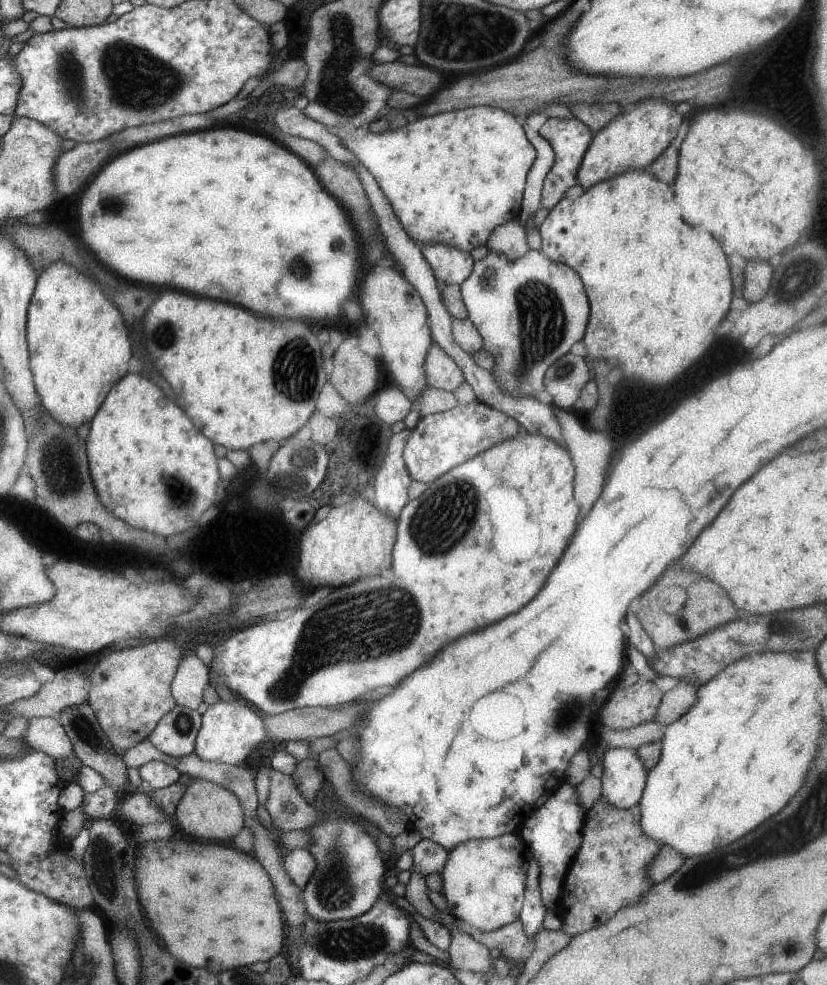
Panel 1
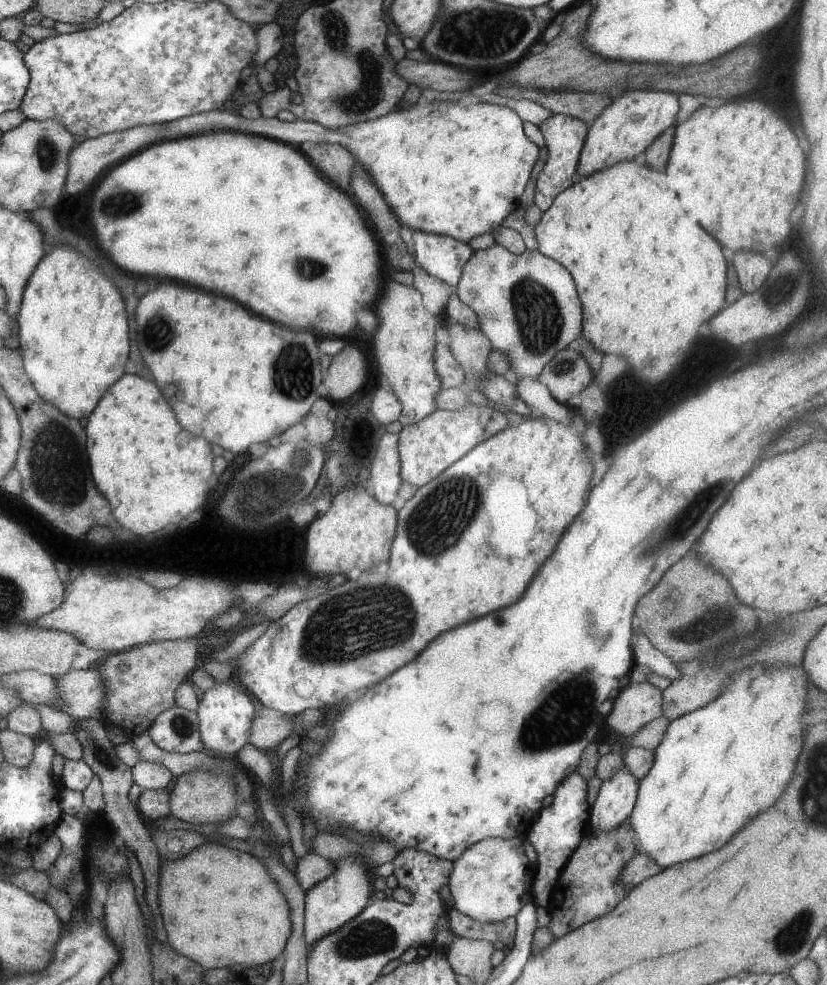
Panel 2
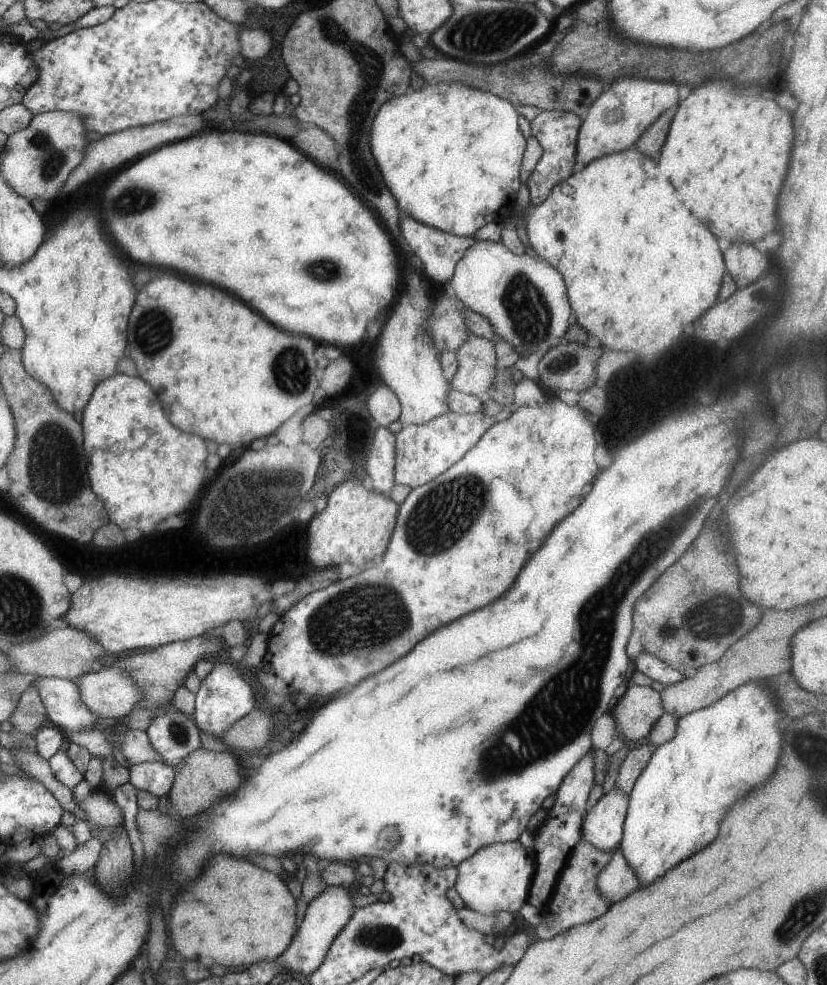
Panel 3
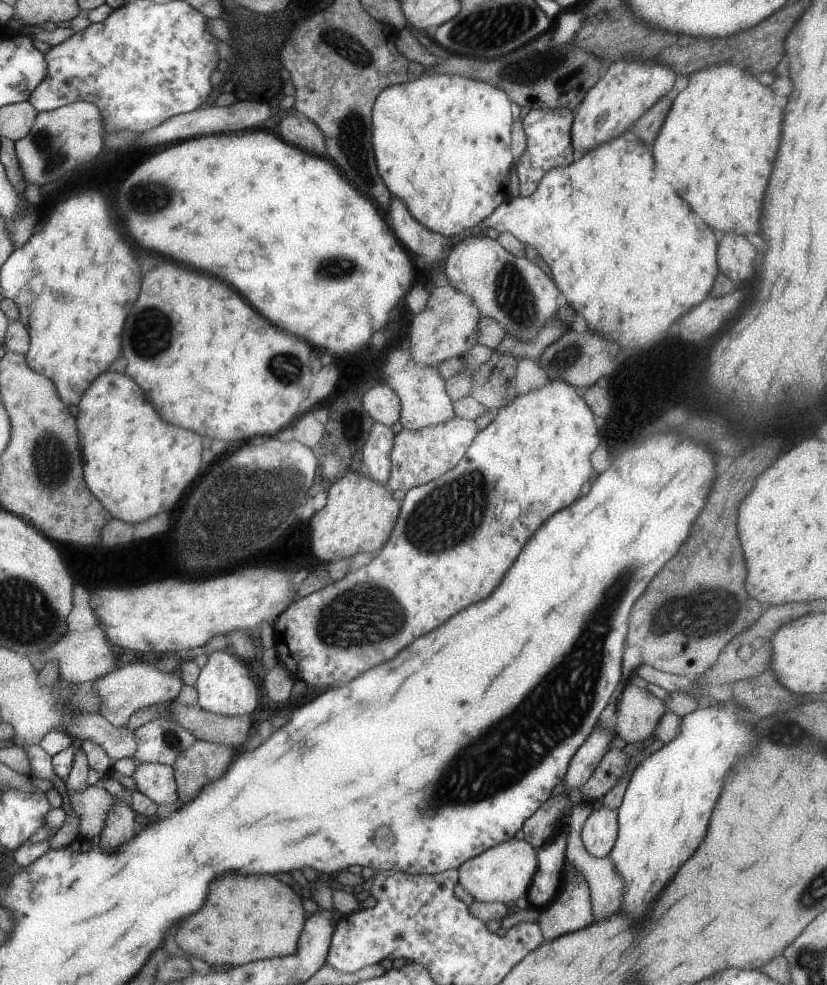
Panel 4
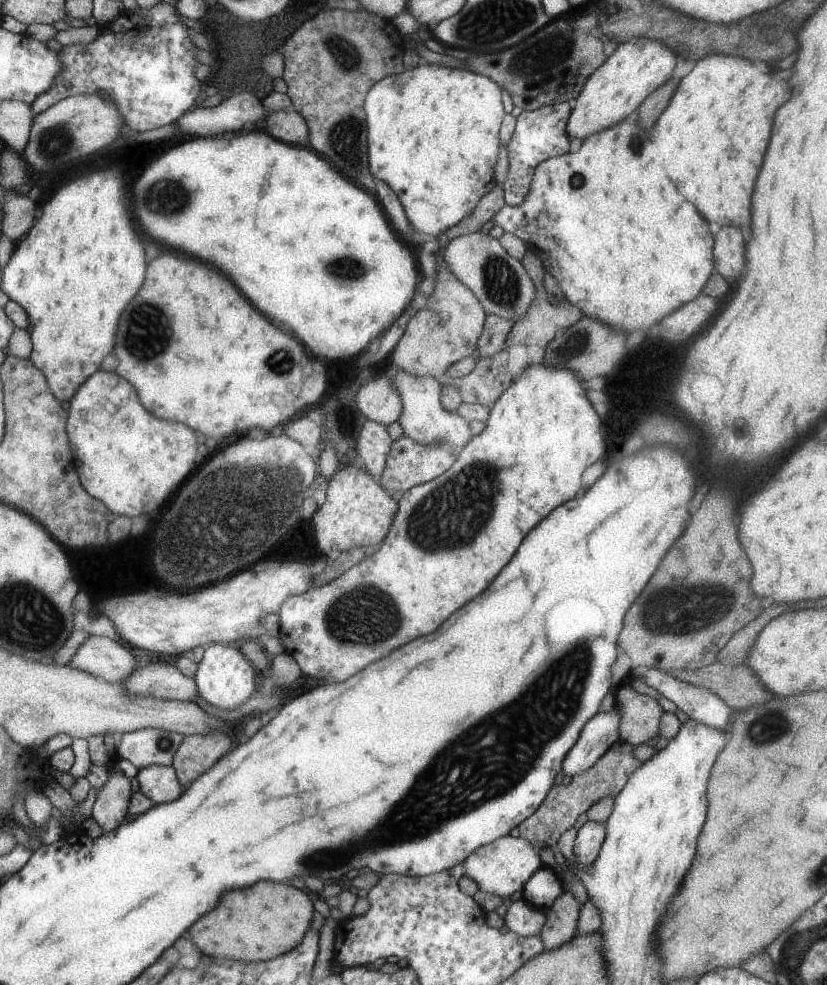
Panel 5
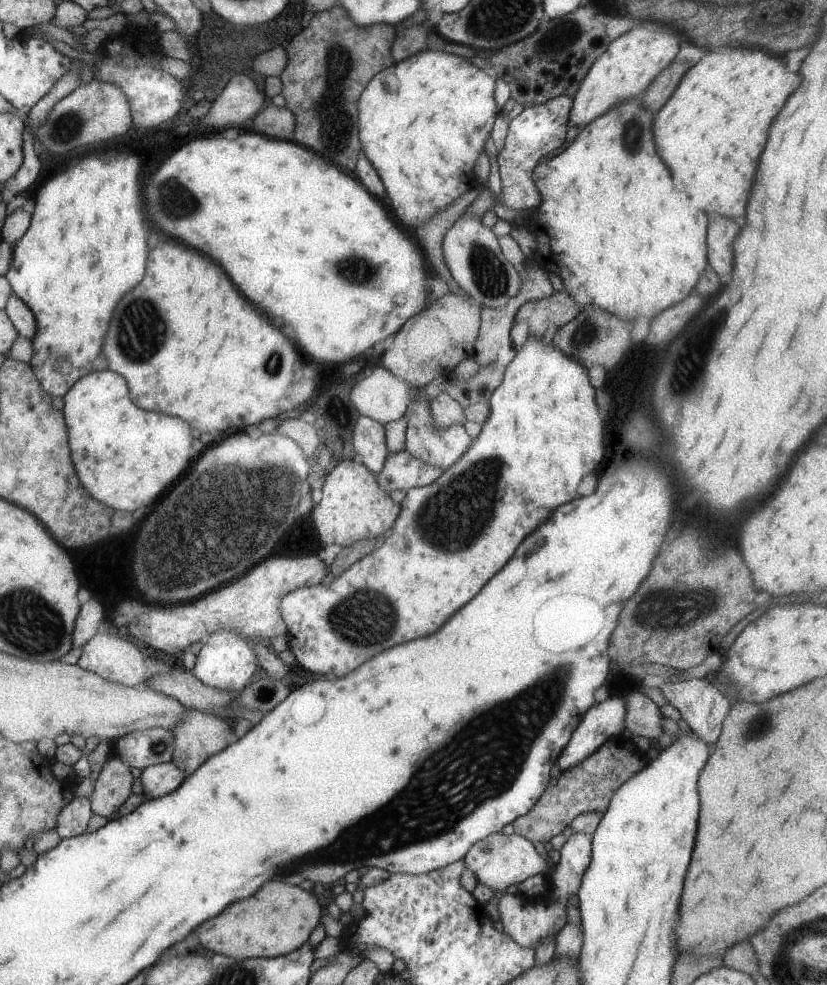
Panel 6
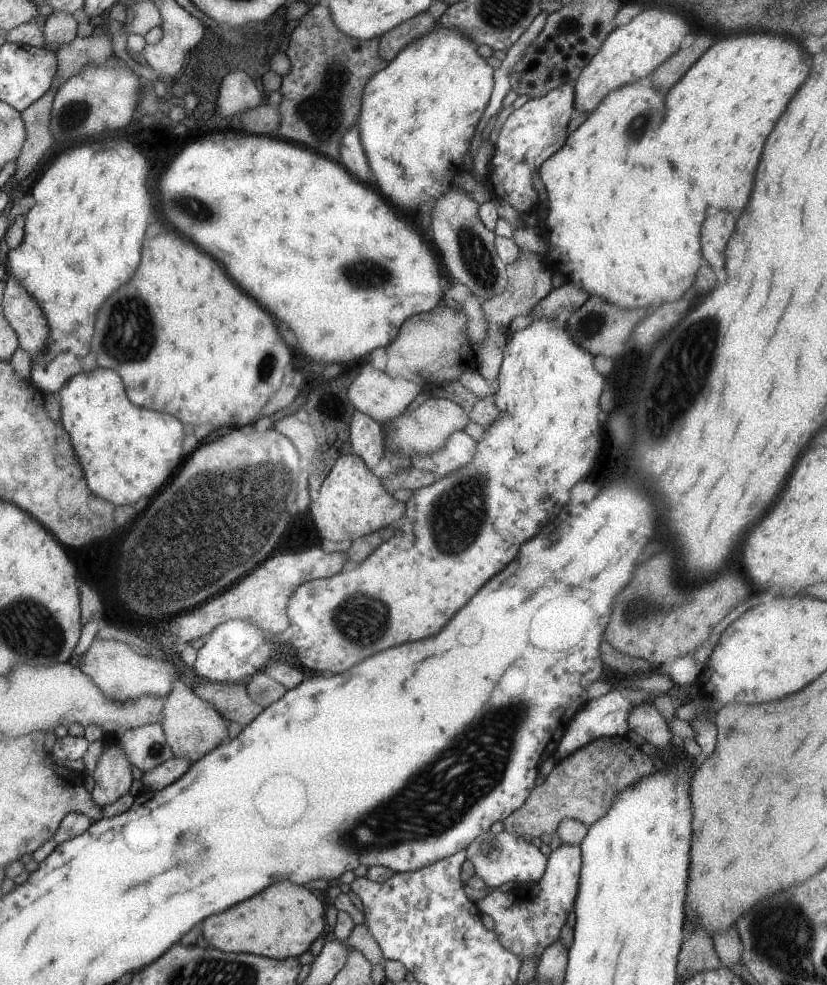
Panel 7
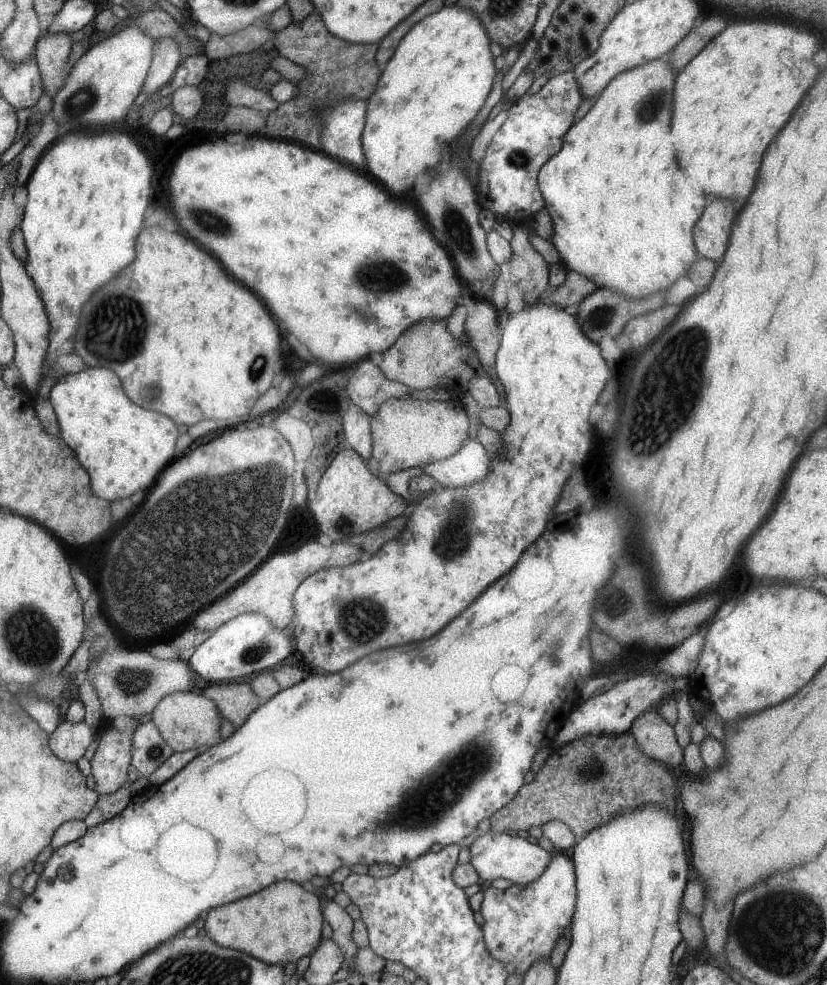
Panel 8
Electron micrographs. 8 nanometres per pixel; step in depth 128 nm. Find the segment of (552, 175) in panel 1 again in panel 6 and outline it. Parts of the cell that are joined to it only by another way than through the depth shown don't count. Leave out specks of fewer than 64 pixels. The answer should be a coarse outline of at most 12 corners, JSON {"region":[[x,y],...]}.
{"region":[[572,97],[525,107],[496,156],[497,203],[535,209],[532,170],[565,142]]}

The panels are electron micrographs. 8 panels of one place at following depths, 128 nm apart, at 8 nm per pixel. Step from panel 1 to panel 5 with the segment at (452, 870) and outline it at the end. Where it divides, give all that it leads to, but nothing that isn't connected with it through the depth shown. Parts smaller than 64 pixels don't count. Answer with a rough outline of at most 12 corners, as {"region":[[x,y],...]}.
{"region":[[505,835],[460,865],[479,890],[505,899],[542,864]]}

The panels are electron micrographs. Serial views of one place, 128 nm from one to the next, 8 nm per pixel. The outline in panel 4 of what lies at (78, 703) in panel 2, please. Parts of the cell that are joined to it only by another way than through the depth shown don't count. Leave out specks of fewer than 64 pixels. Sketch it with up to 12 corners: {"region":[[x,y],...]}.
{"region":[[119,665],[90,684],[99,714],[125,727],[142,707],[175,701],[178,671]]}

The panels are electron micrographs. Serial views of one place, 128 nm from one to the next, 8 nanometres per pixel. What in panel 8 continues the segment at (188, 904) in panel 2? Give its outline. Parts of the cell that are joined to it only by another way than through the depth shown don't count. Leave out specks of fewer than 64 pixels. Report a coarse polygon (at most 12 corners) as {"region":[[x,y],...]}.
{"region":[[293,882],[209,910],[219,946],[290,968],[322,938],[321,902]]}

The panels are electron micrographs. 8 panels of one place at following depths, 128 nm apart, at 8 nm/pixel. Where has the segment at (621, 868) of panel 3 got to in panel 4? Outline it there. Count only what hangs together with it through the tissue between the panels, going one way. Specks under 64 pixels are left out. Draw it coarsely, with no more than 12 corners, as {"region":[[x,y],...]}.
{"region":[[592,803],[566,821],[564,860],[589,890],[591,923],[619,910],[623,882],[605,857],[589,856],[580,831]]}

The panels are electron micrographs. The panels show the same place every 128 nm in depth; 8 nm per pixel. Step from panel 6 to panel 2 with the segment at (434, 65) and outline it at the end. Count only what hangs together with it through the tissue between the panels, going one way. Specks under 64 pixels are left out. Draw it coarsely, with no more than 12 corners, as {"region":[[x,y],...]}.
{"region":[[421,100],[339,129],[221,110],[239,131],[342,146],[401,224],[499,227],[539,154],[507,107]]}

